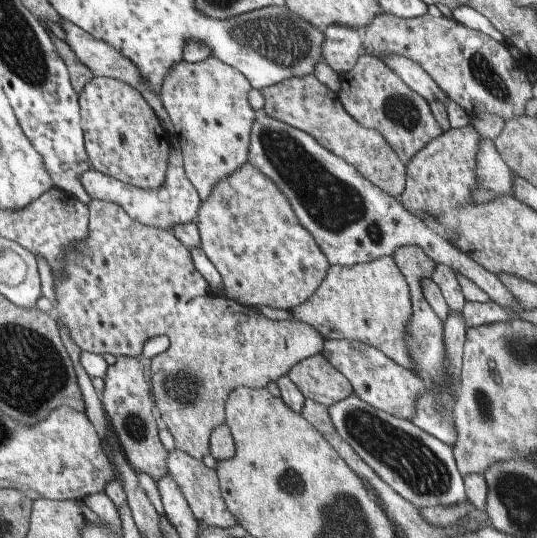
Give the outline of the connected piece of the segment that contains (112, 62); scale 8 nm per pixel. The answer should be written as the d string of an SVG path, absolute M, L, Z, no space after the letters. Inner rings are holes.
M61 19L57 25L64 33L65 45L73 51L73 55L75 55L87 69L91 70L91 75L94 75L95 77L118 79L119 81L123 81L123 83L131 85L133 89L139 91L141 97L143 97L149 104L149 107L153 109L153 113L157 115L157 119L159 119L162 127L169 130L170 121L165 113L165 109L163 109L163 106L159 101L159 95L157 95L155 91L149 91L149 87L145 87L145 83L141 83L141 75L139 75L137 67L135 67L133 63L129 63L129 59L125 59L121 53L113 51L113 47L109 47L105 41L93 39L91 35L87 35L85 31L79 29L79 27L73 25L73 23L69 23L69 21L65 19Z

